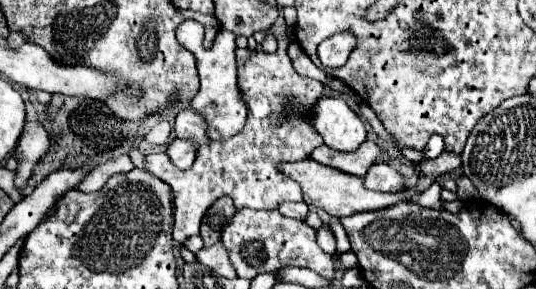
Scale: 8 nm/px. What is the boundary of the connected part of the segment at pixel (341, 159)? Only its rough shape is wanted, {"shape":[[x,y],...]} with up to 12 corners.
{"shape":[[371,140],[355,152],[323,144],[311,158],[341,172],[365,176],[387,150]]}

